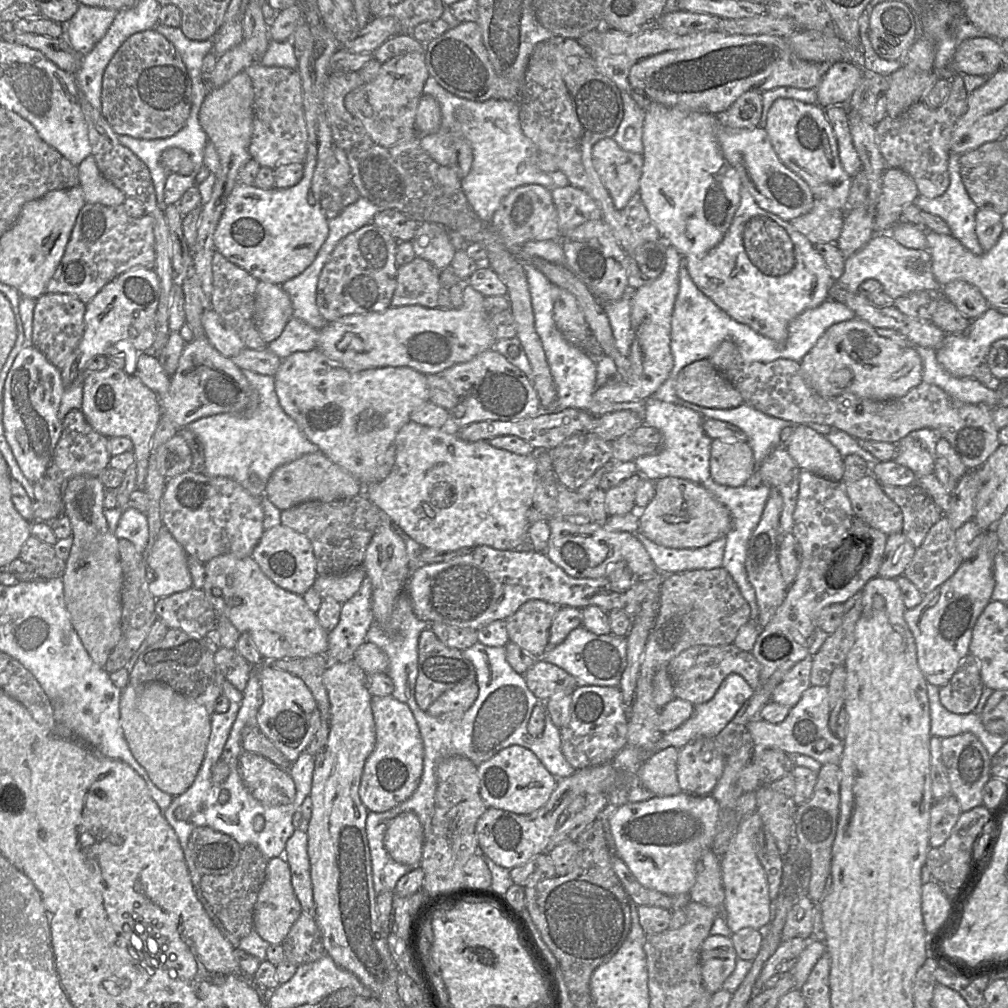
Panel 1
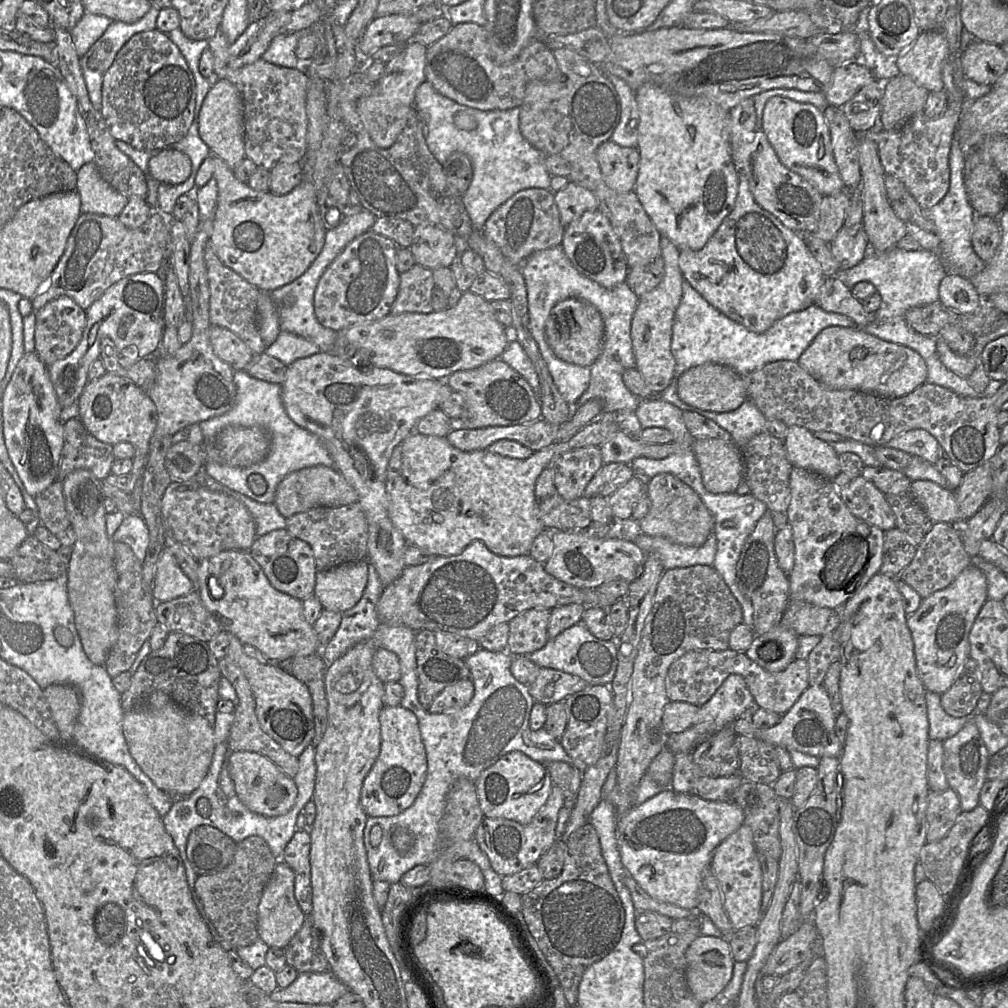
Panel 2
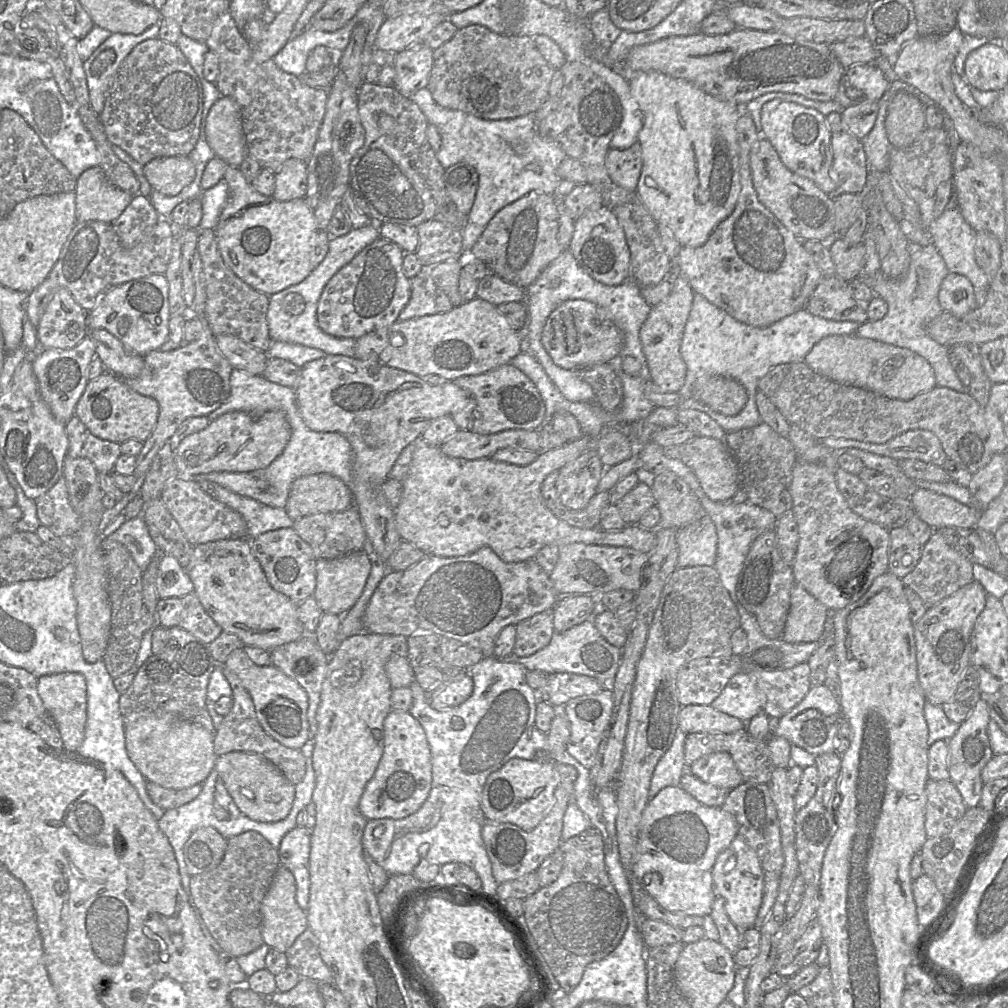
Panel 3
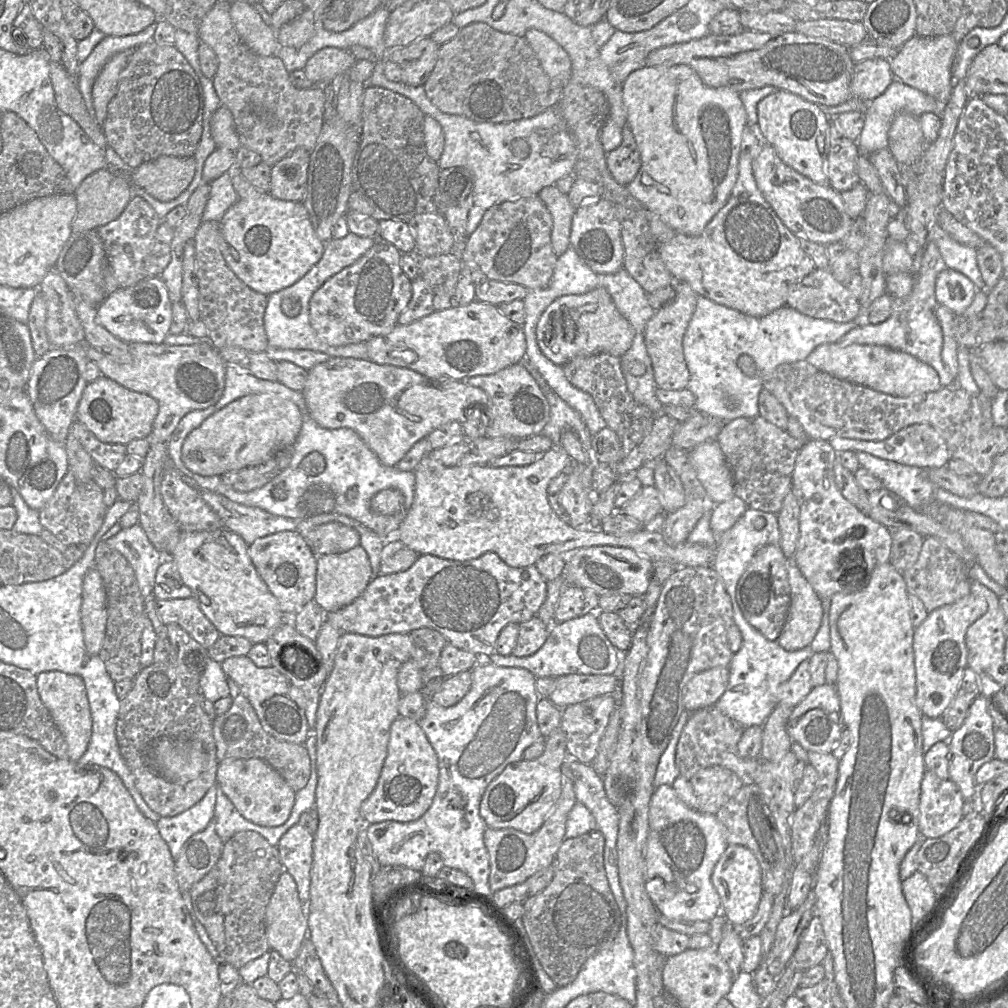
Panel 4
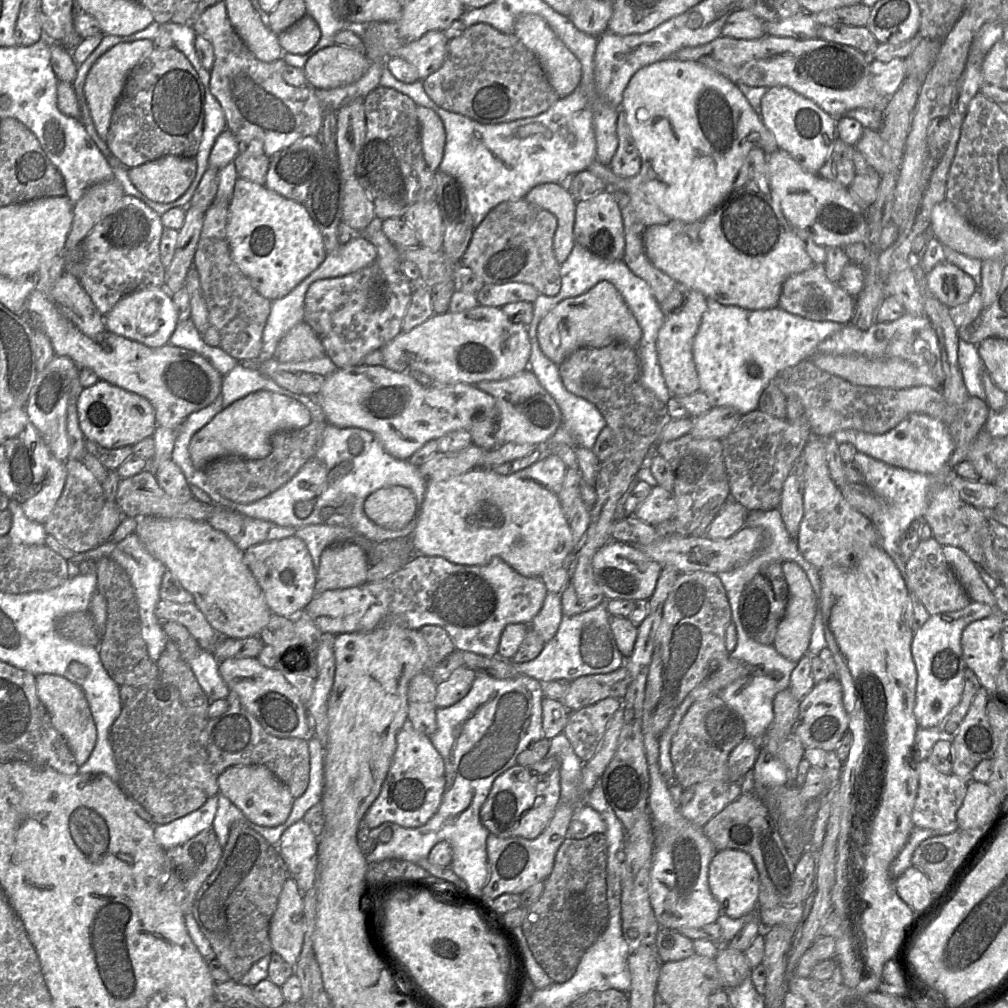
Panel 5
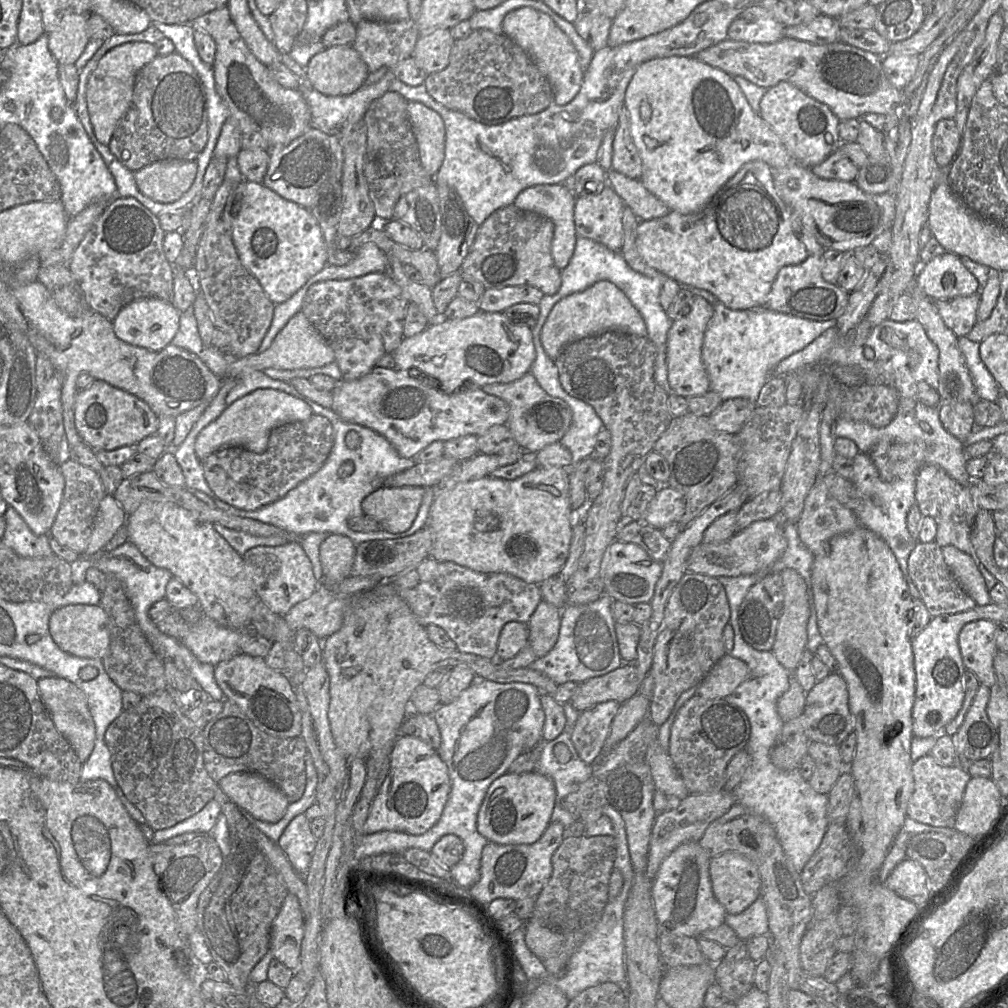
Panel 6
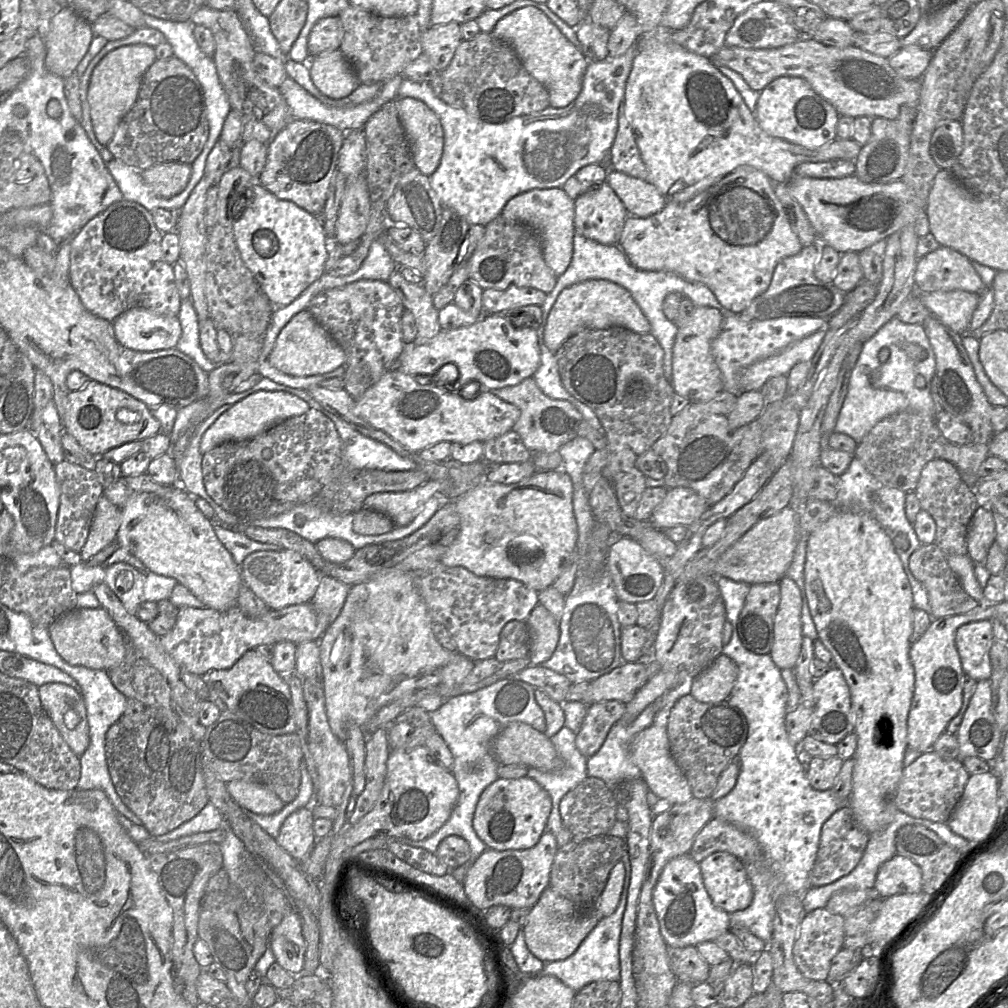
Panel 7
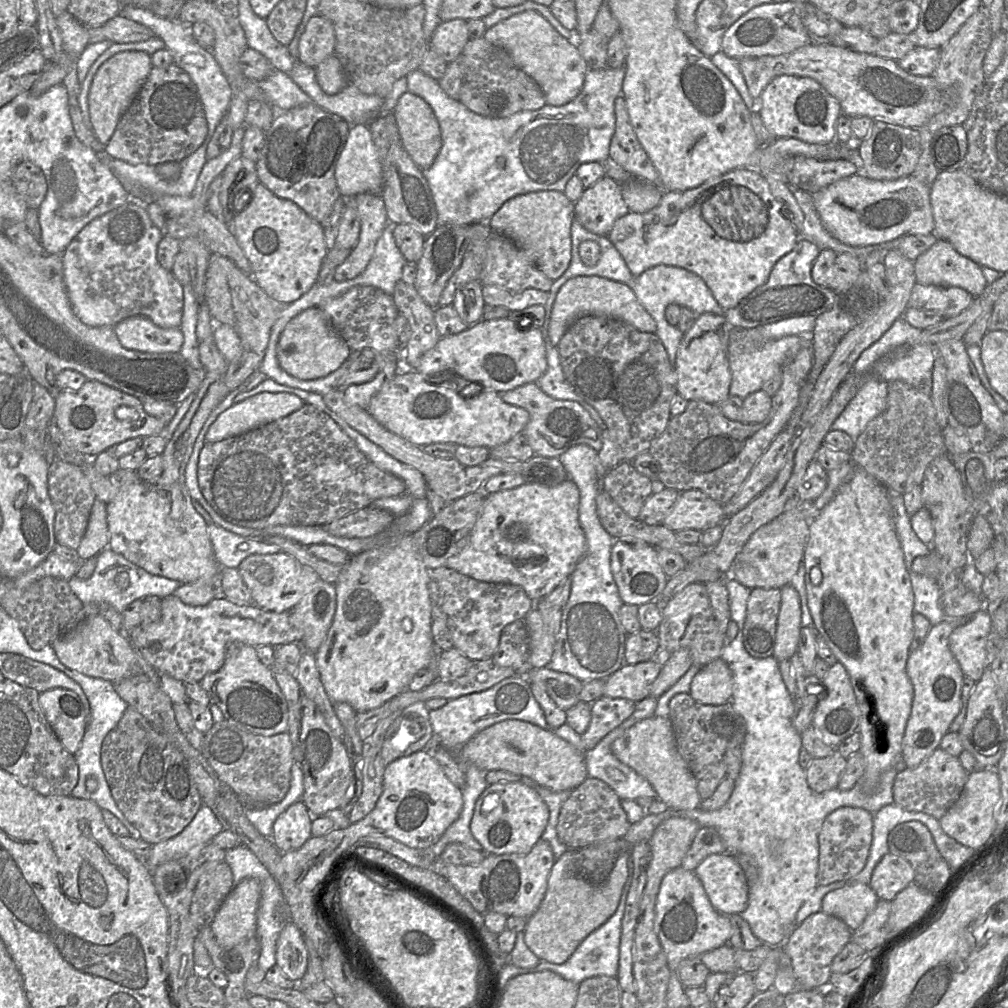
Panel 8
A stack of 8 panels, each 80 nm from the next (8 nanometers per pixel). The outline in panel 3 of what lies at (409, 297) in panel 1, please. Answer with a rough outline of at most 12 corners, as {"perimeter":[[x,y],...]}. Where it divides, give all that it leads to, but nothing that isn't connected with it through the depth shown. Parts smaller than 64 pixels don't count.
{"perimeter":[[430,268],[410,279],[411,297],[399,314],[406,321],[437,313]]}

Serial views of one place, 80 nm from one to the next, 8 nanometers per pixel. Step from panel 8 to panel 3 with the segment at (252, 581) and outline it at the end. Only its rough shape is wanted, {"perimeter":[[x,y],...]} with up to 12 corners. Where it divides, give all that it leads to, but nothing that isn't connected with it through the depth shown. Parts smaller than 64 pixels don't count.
{"perimeter":[[293,528],[251,551],[274,590],[296,605],[314,595],[317,559]]}

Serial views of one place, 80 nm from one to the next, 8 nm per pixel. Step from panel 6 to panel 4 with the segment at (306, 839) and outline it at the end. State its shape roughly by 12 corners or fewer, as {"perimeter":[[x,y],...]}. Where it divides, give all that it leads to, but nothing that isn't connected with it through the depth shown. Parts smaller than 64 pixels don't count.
{"perimeter":[[297,823],[277,846],[302,904],[310,899],[313,838]]}

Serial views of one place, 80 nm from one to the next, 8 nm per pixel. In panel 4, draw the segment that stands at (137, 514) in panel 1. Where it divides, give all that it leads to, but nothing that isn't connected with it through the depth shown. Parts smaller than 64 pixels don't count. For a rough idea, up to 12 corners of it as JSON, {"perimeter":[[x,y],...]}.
{"perimeter":[[139,523],[106,543],[133,568],[143,600],[154,594],[160,553]]}

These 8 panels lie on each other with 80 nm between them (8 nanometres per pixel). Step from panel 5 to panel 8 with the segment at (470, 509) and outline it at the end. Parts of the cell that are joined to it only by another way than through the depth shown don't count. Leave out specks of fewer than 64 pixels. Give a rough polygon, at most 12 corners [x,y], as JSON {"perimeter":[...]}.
{"perimeter":[[579,490],[489,494],[445,567],[537,602],[586,552]]}

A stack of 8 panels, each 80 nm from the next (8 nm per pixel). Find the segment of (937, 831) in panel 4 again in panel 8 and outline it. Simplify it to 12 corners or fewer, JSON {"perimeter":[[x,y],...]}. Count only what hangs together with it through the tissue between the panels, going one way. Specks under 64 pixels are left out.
{"perimeter":[[938,747],[897,772],[894,803],[939,820],[968,774]]}

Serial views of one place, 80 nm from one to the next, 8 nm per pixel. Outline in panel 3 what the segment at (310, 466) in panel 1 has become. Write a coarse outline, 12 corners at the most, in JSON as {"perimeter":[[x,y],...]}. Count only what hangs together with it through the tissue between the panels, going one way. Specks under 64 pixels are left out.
{"perimeter":[[318,473],[296,479],[292,520],[355,507],[349,485]]}

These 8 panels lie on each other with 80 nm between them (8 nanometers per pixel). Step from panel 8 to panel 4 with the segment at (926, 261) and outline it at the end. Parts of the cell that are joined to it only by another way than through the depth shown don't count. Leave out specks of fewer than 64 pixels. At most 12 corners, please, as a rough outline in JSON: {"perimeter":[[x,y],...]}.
{"perimeter":[[945,268],[936,278],[935,296],[955,315],[970,306],[974,283]]}

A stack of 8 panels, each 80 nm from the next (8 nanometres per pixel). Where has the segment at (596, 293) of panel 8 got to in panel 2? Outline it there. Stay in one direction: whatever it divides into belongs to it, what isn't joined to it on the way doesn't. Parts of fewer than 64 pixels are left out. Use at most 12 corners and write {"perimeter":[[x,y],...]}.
{"perimeter":[[576,298],[559,301],[545,339],[558,358],[591,367],[603,335]]}

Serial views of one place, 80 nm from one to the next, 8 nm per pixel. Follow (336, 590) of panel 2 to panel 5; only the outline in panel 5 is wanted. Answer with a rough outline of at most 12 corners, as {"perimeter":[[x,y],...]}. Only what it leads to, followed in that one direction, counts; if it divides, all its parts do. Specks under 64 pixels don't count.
{"perimeter":[[355,543],[326,547],[315,595],[365,584],[367,553]]}

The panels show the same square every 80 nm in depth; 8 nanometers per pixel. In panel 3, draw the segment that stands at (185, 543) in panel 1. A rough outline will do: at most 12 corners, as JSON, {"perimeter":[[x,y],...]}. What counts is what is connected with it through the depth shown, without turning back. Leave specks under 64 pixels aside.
{"perimeter":[[195,480],[161,499],[192,546],[248,538],[242,515]]}

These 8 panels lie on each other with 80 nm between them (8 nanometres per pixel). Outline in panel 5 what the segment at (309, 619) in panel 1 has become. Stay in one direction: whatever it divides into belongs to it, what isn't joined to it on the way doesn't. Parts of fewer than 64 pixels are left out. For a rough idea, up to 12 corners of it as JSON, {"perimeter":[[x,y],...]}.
{"perimeter":[[135,517],[148,552],[222,637],[272,612],[244,552],[208,521]]}

